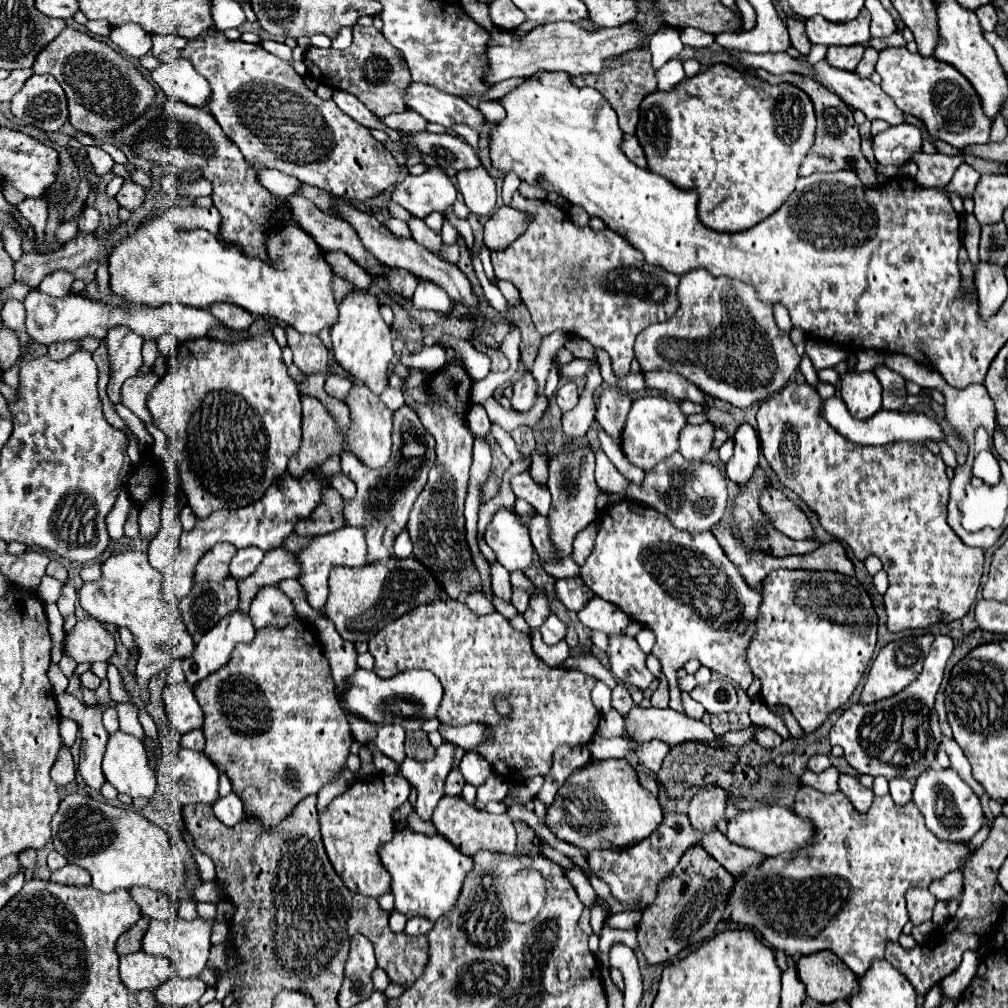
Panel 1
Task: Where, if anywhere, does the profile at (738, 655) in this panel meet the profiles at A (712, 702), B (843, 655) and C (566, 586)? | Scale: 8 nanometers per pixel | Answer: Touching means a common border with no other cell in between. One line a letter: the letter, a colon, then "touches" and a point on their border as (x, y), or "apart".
A: touches (728, 679)
B: touches (752, 636)
C: touches (586, 585)

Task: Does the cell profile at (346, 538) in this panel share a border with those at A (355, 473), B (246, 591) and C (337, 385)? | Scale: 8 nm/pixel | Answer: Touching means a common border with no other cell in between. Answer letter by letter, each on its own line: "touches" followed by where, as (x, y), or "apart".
A: touches (364, 538)
B: touches (297, 565)
C: apart

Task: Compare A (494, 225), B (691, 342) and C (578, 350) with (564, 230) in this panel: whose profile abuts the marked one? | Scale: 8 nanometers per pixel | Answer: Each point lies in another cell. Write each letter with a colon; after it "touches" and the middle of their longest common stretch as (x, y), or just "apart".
A: touches (522, 233)
B: touches (659, 322)
C: touches (584, 340)

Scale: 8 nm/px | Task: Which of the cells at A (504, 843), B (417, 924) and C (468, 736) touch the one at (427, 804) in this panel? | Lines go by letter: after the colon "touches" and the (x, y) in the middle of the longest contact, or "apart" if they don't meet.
A: touches (434, 808)
B: apart
C: touches (451, 742)

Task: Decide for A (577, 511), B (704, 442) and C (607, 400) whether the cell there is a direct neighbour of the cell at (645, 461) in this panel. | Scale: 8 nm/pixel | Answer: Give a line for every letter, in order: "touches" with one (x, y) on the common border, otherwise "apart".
A: apart
B: touches (679, 436)
C: touches (625, 421)

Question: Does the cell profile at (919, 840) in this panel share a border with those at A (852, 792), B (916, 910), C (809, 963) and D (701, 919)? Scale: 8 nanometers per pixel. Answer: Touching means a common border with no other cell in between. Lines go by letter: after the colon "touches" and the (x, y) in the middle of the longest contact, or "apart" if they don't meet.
A: touches (852, 803)
B: touches (905, 900)
C: touches (834, 954)
D: touches (728, 897)

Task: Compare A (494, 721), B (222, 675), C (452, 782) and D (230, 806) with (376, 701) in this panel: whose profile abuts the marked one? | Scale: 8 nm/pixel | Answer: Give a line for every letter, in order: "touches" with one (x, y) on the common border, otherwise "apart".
A: touches (417, 668)
B: touches (340, 706)
C: apart
D: apart

